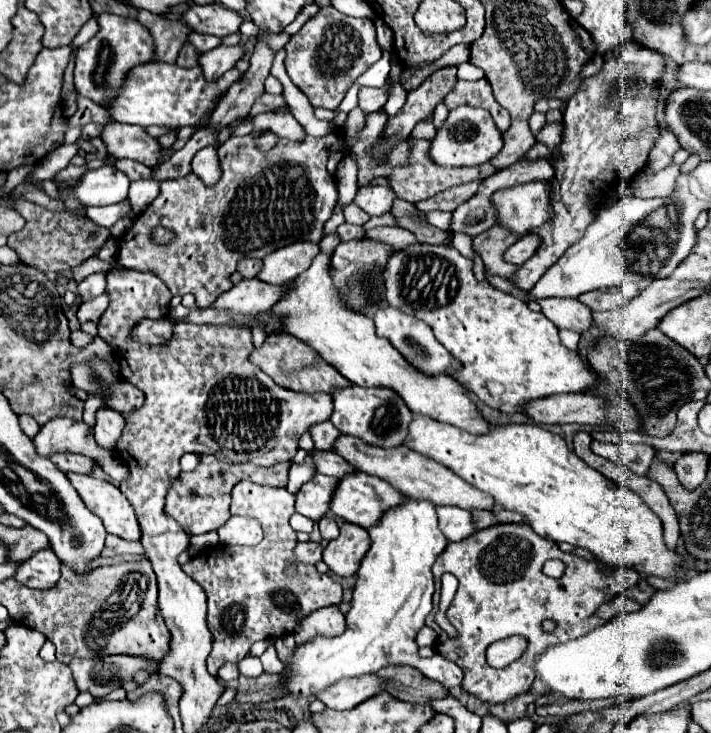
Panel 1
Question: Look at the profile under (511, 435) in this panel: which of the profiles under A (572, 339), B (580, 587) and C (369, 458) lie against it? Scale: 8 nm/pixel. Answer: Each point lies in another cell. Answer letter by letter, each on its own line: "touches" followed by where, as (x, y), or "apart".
A: apart
B: touches (541, 535)
C: touches (452, 471)

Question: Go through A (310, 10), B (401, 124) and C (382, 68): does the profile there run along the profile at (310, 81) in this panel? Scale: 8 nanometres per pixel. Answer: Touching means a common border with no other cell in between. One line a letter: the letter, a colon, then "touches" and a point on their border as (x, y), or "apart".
A: touches (306, 22)
B: apart
C: touches (369, 67)

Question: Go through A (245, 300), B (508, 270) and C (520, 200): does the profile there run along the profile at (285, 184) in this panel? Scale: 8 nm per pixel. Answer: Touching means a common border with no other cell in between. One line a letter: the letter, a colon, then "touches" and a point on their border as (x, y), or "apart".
A: touches (217, 294)
B: apart
C: apart

